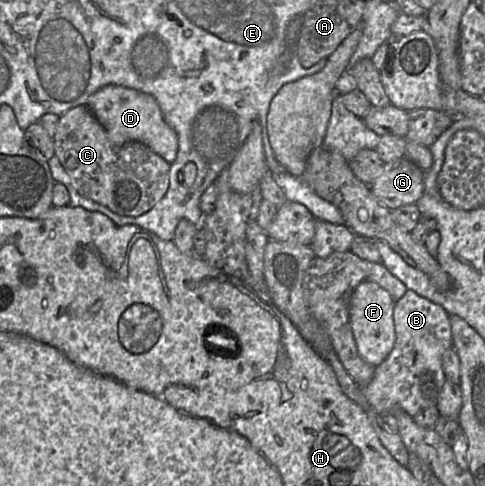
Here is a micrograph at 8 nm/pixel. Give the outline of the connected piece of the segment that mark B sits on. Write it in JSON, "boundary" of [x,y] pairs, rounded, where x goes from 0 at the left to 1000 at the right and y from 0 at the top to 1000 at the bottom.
{"boundary":[[[841,595],[814,623],[812,669],[816,685],[812,716],[798,737],[773,755],[767,782],[746,796],[746,805],[763,835],[779,852],[827,844],[852,858],[876,840],[901,835],[911,796],[922,782],[911,755],[911,730],[922,718],[934,716],[928,646],[909,628]]]}

